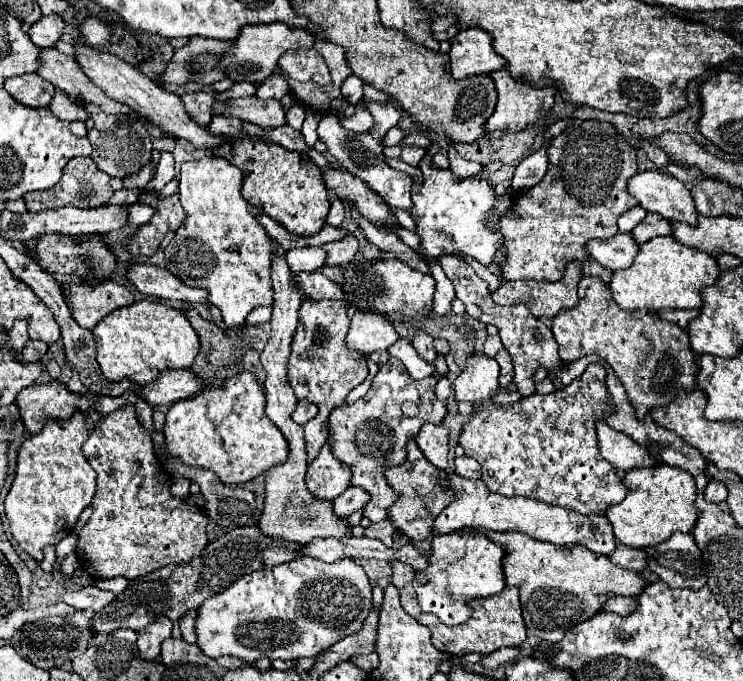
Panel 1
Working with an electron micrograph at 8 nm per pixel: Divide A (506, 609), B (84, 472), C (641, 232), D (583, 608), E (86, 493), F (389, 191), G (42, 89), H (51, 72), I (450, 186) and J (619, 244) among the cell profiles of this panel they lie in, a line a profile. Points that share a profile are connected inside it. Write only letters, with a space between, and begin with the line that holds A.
A
B E
C
D
F
G
H
I
J

